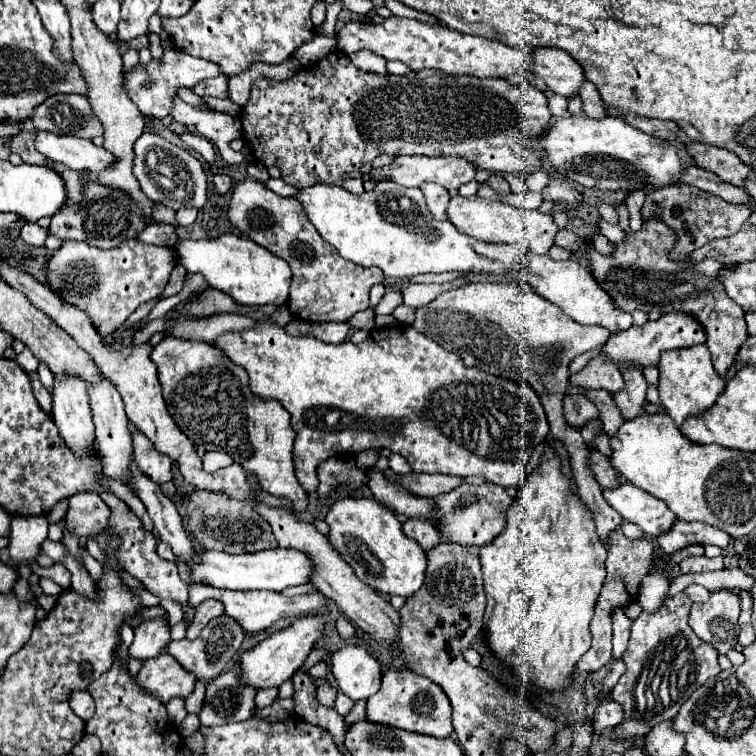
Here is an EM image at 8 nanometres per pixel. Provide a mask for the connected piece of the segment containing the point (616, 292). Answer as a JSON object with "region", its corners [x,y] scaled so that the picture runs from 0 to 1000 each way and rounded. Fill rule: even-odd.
{"region":[[[854,291],[844,307],[828,304],[828,312],[820,323],[812,323],[807,339],[788,333],[783,325],[775,328],[778,354],[786,360],[786,368],[823,413],[852,410],[852,413],[907,413],[923,423],[934,439],[934,458],[942,471],[944,489],[958,497],[960,489],[968,484],[974,466],[989,447],[984,410],[950,381],[950,360],[955,349],[947,344],[902,344],[894,349],[884,341],[886,328],[892,328],[892,307],[876,296],[876,291]]]}

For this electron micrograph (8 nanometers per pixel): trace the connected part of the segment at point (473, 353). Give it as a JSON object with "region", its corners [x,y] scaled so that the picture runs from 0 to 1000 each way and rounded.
{"region":[[[630,373],[585,386],[574,399],[550,410],[545,434],[569,444],[585,460],[606,468],[619,487],[677,503],[683,508],[701,508],[712,521],[728,561],[728,574],[746,585],[757,624],[765,640],[765,653],[780,672],[788,704],[799,725],[807,720],[807,706],[820,701],[823,685],[796,659],[796,646],[778,622],[778,590],[767,569],[746,558],[743,529],[751,513],[751,481],[778,463],[788,463],[804,450],[804,437],[796,431],[770,431],[749,418],[738,405],[706,389],[696,376],[656,376]]]}

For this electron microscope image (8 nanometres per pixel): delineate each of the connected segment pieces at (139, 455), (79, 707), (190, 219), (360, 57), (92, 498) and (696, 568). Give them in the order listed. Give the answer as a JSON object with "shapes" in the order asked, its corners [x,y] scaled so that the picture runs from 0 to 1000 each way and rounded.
{"shapes":[[[[177,569],[175,579],[177,579],[177,608],[183,622],[196,632],[201,632],[206,640],[225,638],[228,635],[225,606],[206,598],[201,585],[185,569]]],[[[95,915],[93,918],[93,937],[98,939],[101,947],[106,947],[108,952],[116,952],[124,944],[124,926],[116,915]]],[[[238,275],[233,283],[233,291],[238,299],[251,299],[251,296],[257,296],[259,286],[262,286],[259,275]]],[[[492,69],[463,71],[463,79],[466,79],[466,85],[474,87],[476,93],[497,95],[497,98],[511,98],[511,79],[505,79],[503,74],[497,74],[497,71],[492,71]]],[[[103,651],[93,659],[93,672],[87,680],[87,698],[101,709],[127,709],[132,706],[146,685],[143,667],[124,651]]],[[[913,735],[907,741],[902,741],[897,746],[899,757],[902,759],[910,759],[910,757],[937,757],[937,754],[952,754],[958,751],[955,746],[955,735],[950,738],[934,738],[934,735]]]]}

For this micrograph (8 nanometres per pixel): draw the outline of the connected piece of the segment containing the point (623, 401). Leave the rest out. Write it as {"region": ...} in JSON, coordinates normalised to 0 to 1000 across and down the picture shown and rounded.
{"region":[[[823,484],[820,492],[823,492],[823,500],[825,500],[825,511],[823,511],[823,519],[810,521],[810,526],[812,526],[812,534],[823,542],[825,556],[836,556],[836,553],[852,548],[849,537],[852,537],[852,529],[854,529],[857,505],[852,503],[847,487]]]}

